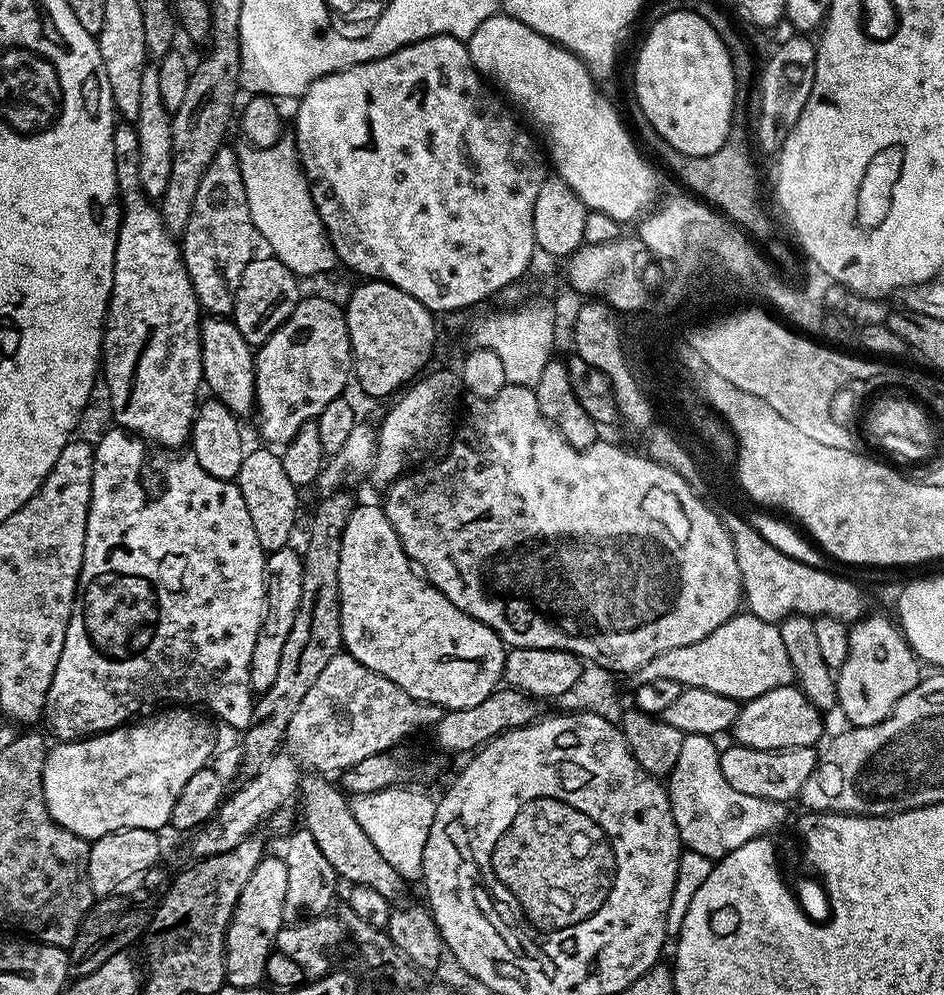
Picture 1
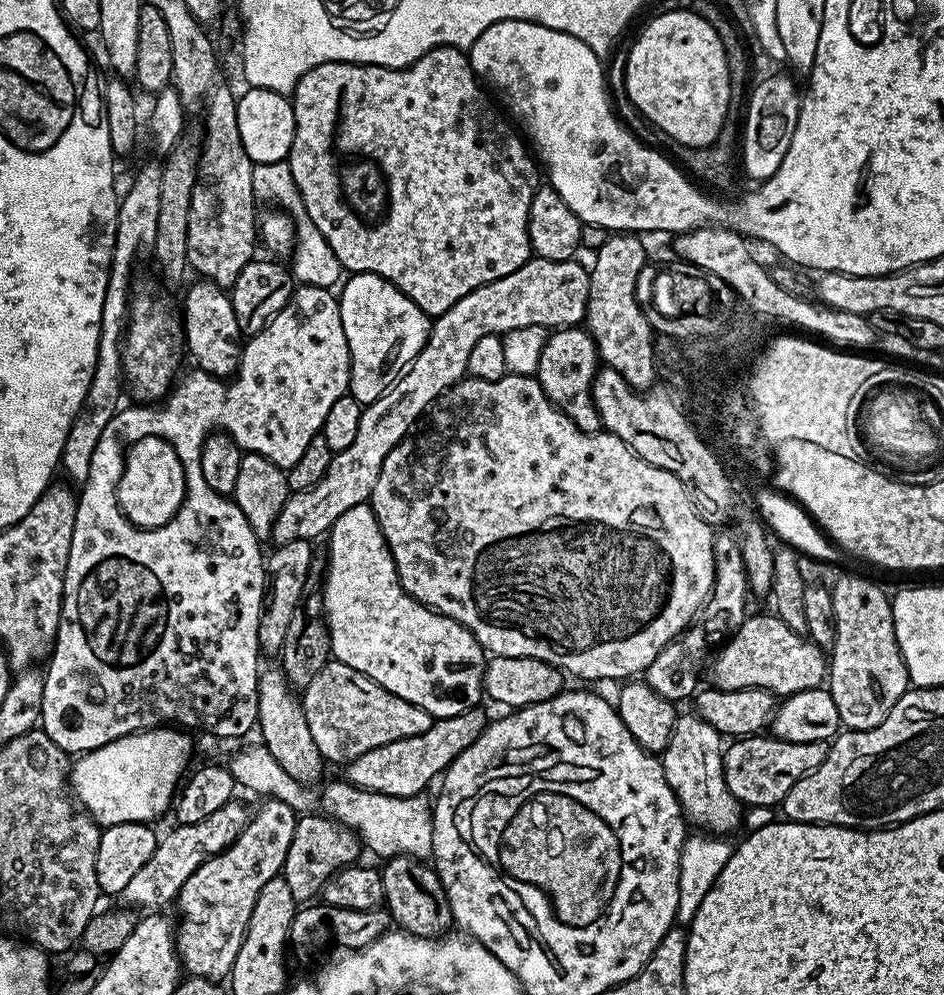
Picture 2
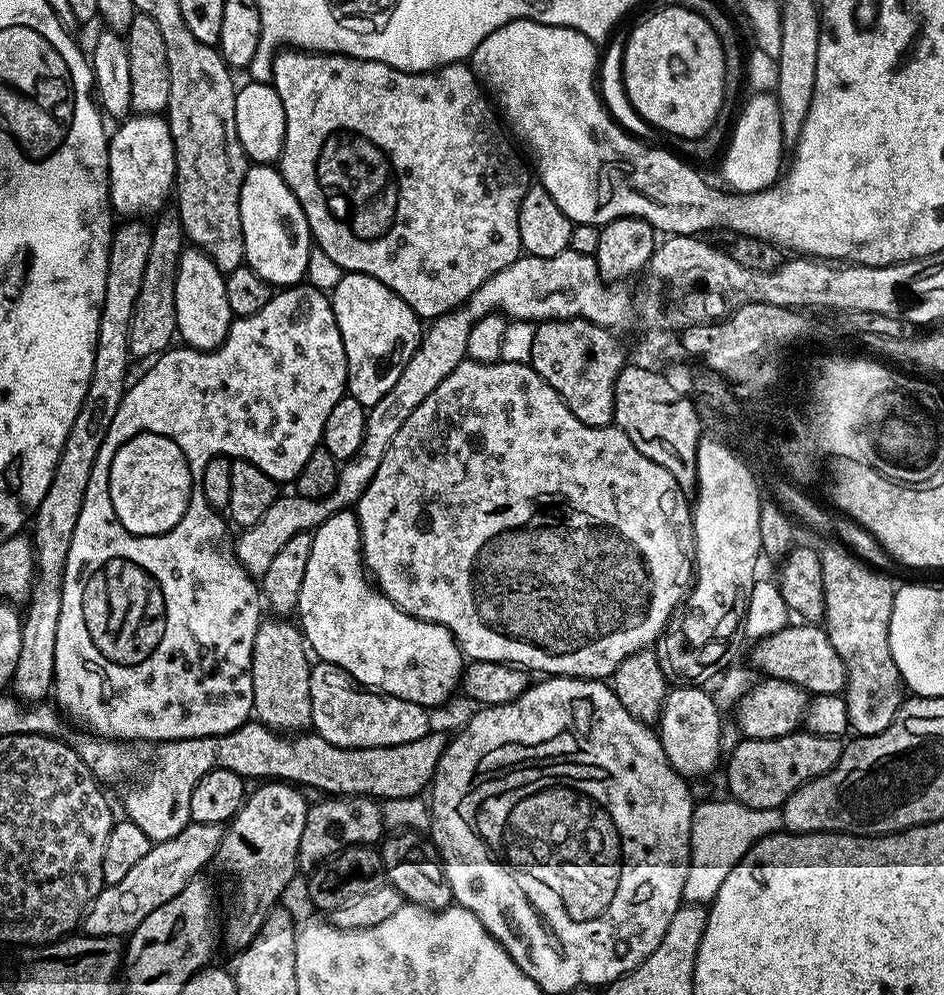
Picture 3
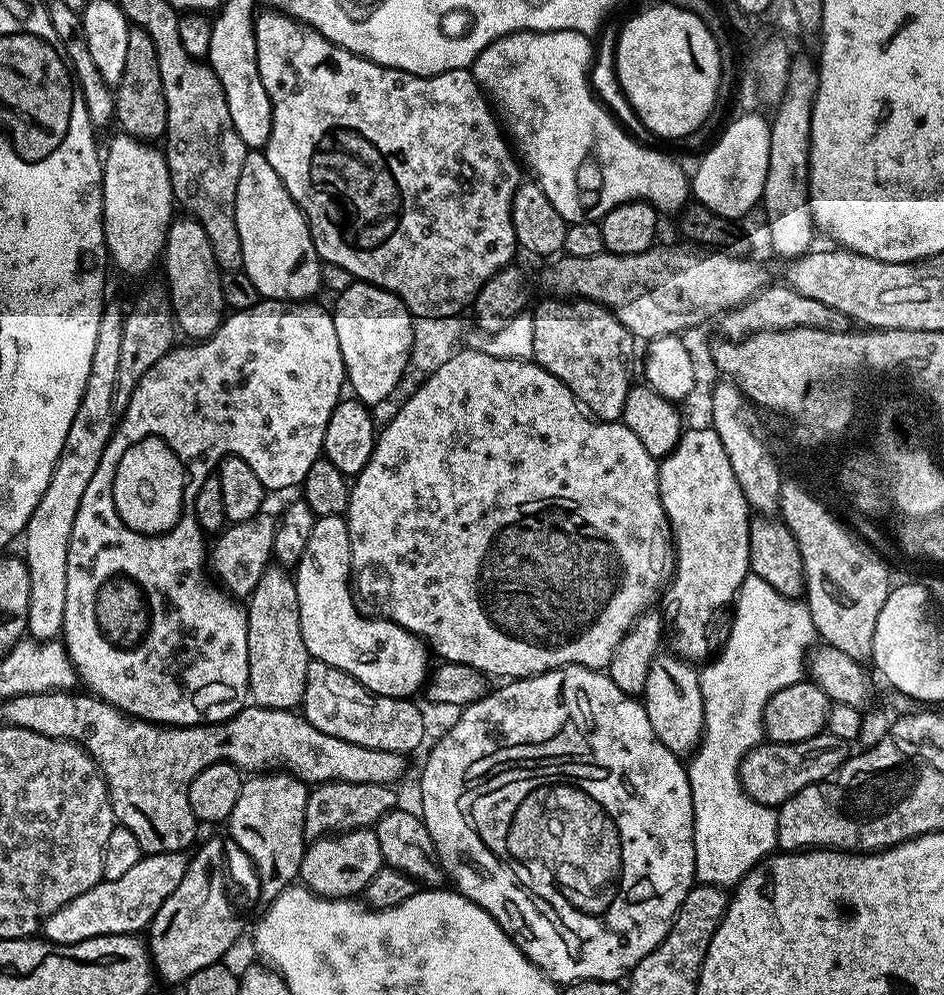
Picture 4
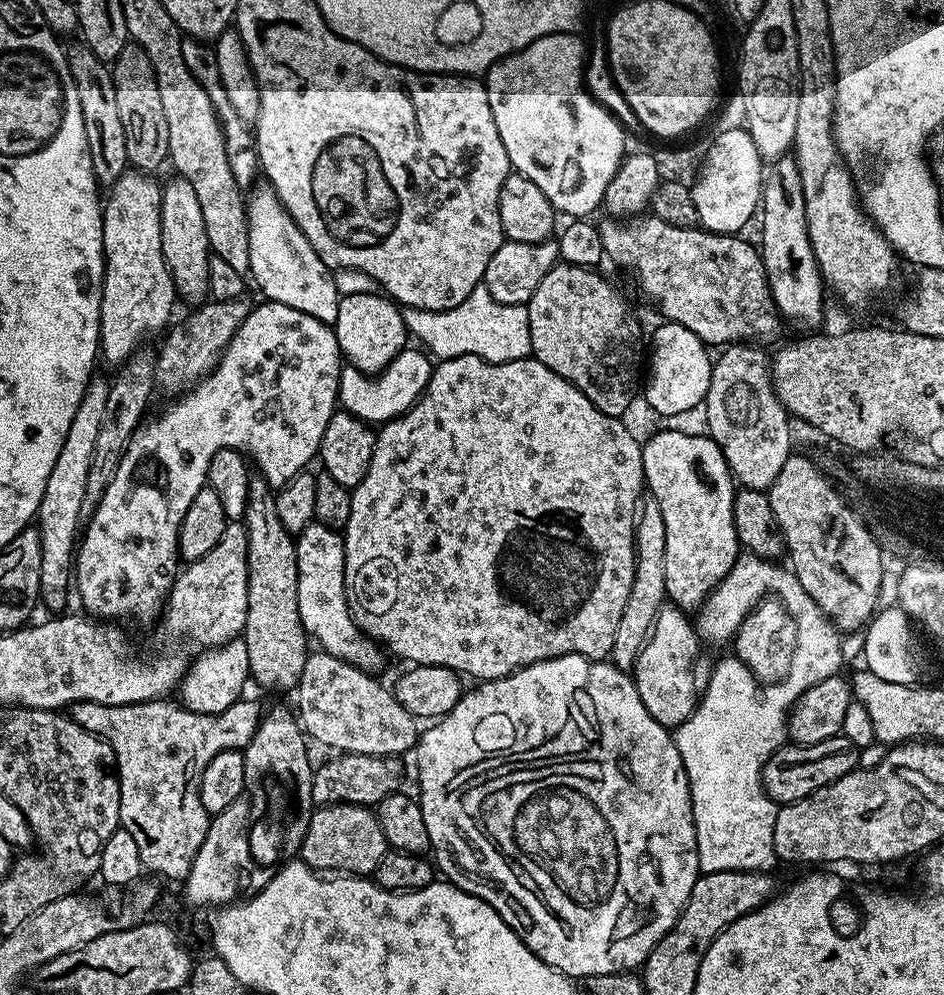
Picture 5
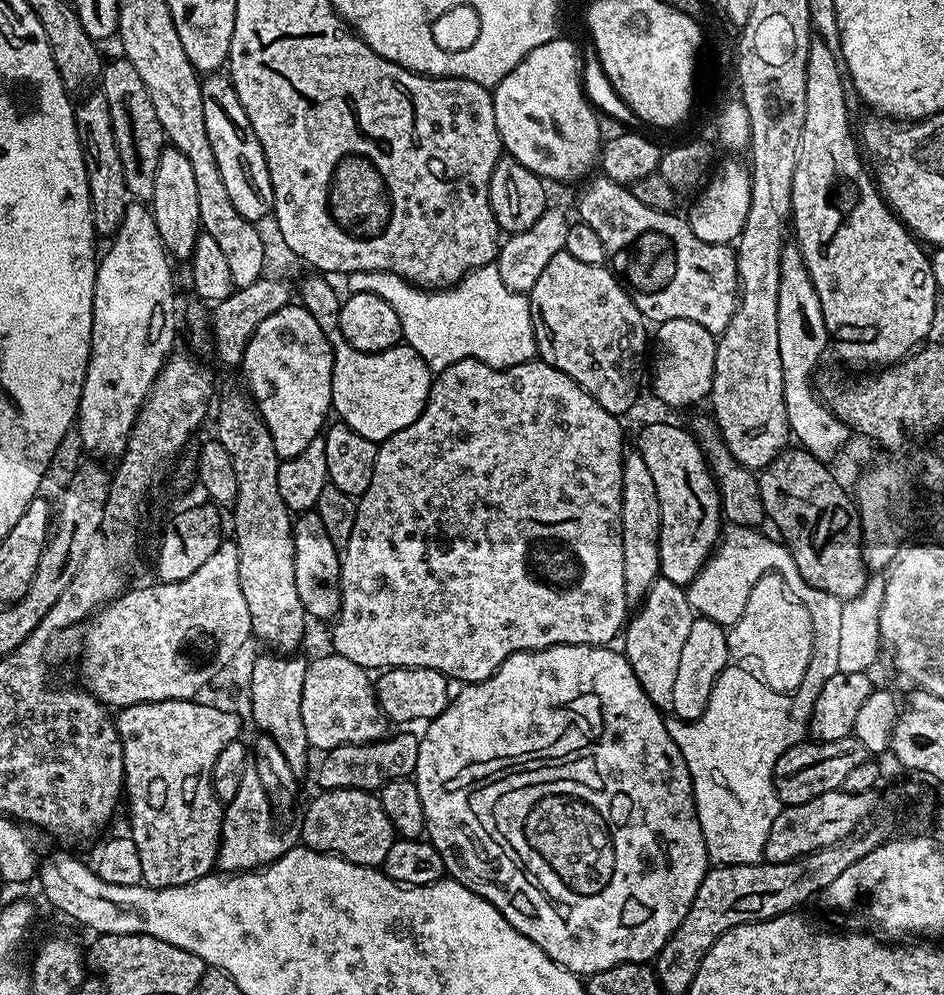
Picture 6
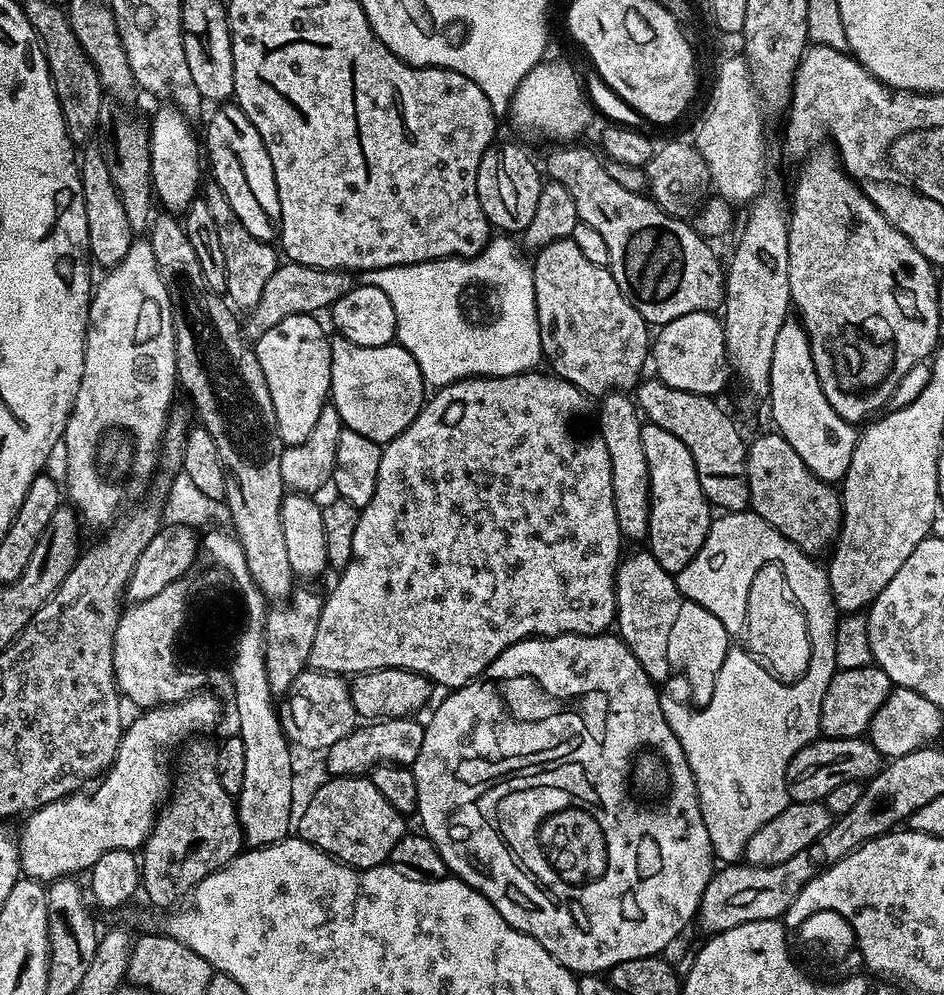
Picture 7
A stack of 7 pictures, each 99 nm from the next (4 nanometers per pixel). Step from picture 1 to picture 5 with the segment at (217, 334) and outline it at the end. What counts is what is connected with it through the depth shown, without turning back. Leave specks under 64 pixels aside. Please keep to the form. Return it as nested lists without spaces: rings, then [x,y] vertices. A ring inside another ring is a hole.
[[[177,175],[162,188],[162,254],[172,276],[177,293],[192,302],[200,302],[208,296],[210,249],[206,238],[206,222],[202,218],[202,206],[194,195],[194,186],[186,178]]]

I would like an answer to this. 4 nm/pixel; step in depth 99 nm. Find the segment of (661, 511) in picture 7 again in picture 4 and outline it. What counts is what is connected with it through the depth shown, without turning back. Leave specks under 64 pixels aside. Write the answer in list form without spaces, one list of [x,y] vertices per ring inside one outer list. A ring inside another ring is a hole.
[[[714,428],[708,429],[692,429],[681,435],[679,443],[676,444],[676,449],[663,457],[658,464],[660,470],[660,497],[662,498],[662,506],[665,514],[668,515],[668,526],[672,530],[672,543],[676,549],[676,570],[672,574],[672,582],[668,585],[662,596],[662,615],[666,625],[666,640],[672,643],[671,651],[679,656],[682,660],[689,662],[704,662],[713,655],[712,643],[716,640],[716,628],[712,623],[719,618],[724,612],[724,607],[735,605],[736,596],[740,592],[740,587],[744,579],[750,575],[748,559],[750,558],[750,507],[747,498],[744,497],[743,490],[738,484],[738,478],[735,477],[734,470],[731,469],[730,459],[727,457],[726,450],[723,449],[721,438],[715,432]]]

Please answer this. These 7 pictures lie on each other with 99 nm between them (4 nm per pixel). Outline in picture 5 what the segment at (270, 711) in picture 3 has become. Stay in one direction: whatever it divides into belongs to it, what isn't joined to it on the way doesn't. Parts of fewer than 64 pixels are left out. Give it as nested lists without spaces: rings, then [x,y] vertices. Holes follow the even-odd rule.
[[[252,478],[248,482],[248,501],[242,517],[248,535],[248,609],[246,626],[242,639],[246,646],[248,671],[253,681],[257,680],[264,688],[295,689],[300,683],[300,675],[310,655],[310,637],[302,626],[298,614],[298,558],[293,533],[282,526],[276,509],[276,492],[263,478]]]

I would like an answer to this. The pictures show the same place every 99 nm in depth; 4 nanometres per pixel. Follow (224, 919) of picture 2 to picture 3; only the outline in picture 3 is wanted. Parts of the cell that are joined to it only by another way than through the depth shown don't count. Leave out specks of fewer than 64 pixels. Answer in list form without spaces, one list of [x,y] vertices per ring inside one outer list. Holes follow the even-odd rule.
[[[264,782],[261,788],[256,788],[247,793],[238,814],[233,816],[225,827],[224,837],[216,851],[214,860],[224,872],[229,872],[236,879],[236,888],[240,891],[240,901],[232,912],[232,917],[224,924],[224,936],[232,944],[237,944],[237,949],[244,949],[256,936],[260,928],[260,914],[267,914],[277,907],[280,895],[288,888],[288,883],[298,876],[298,842],[302,842],[302,826],[306,826],[306,814],[309,801],[304,801],[305,793],[299,787],[288,782]]]

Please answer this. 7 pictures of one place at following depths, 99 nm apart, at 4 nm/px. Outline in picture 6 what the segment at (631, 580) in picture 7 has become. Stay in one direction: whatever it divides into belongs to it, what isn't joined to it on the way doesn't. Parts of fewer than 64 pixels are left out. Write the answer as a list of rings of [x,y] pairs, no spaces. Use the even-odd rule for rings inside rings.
[[[657,578],[623,629],[622,651],[634,670],[634,678],[638,678],[642,690],[646,690],[646,698],[661,710],[671,709],[674,702],[678,662],[693,619],[694,609],[688,601],[687,591],[681,585]]]

